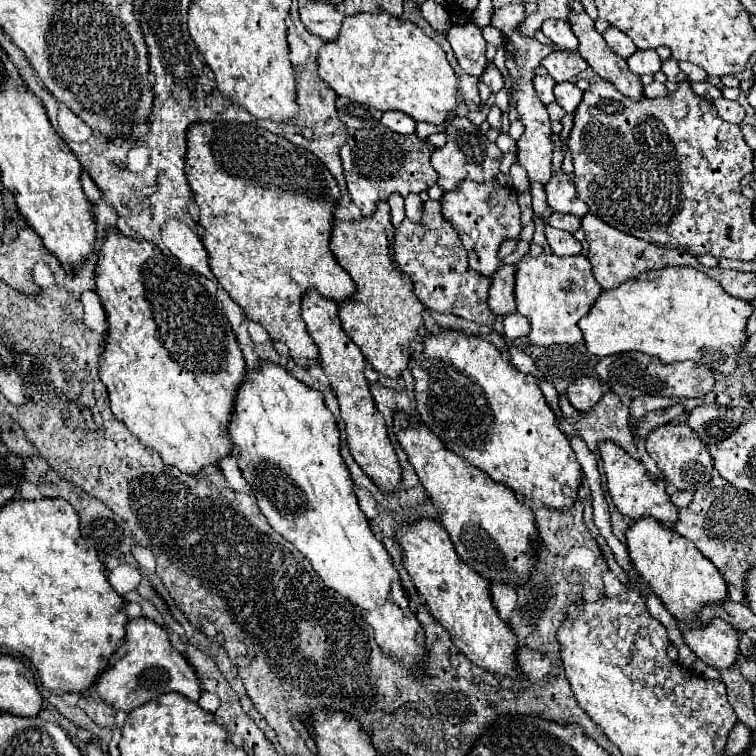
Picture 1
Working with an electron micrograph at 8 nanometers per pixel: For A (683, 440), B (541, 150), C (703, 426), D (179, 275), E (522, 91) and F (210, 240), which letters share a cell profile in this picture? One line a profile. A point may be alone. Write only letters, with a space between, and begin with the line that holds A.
A
B E
C
D
F

